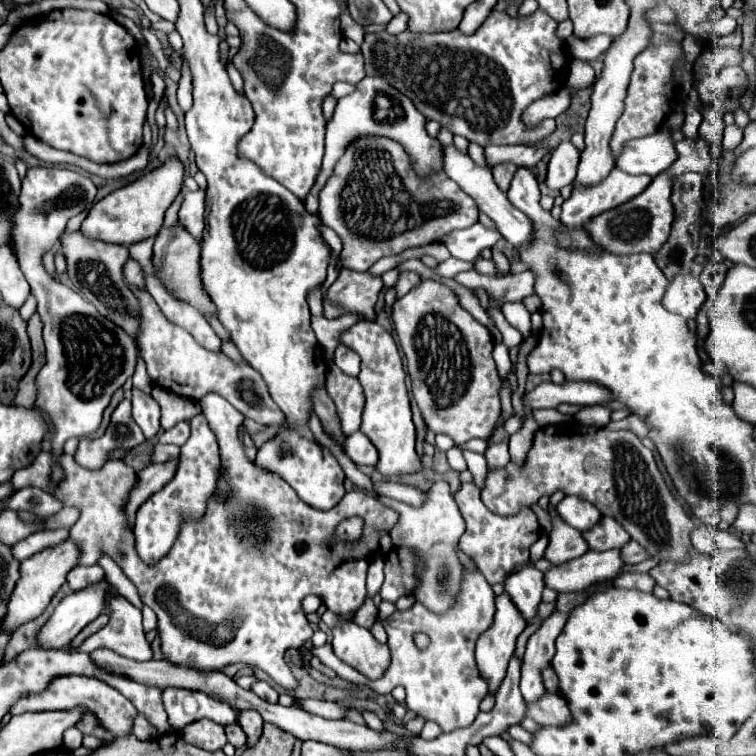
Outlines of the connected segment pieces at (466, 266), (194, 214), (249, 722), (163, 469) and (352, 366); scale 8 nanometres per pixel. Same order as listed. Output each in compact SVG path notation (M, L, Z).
M452 257L448 259L448 261L444 261L444 263L440 263L438 265L438 273L442 275L442 277L454 277L454 275L458 275L458 273L462 273L462 271L470 271L470 269L474 269L474 263L466 263L466 261L454 261Z
M188 191L178 211L178 221L196 239L202 239L204 231L204 191Z
M242 711L240 713L240 719L238 719L238 725L244 729L248 741L246 741L246 747L254 747L262 735L262 717L256 713L256 711Z
M178 457L166 461L166 463L154 463L154 465L148 465L146 469L140 471L140 479L130 495L130 503L128 503L128 519L134 521L136 517L136 511L138 507L154 493L154 491L160 491L166 483L172 481L174 473L176 473L176 467L178 467Z
M338 345L338 347L336 347L334 363L336 363L344 373L348 373L348 375L352 375L352 377L356 377L356 375L360 373L360 359L358 359L358 355L356 355L352 349L344 347L344 345Z

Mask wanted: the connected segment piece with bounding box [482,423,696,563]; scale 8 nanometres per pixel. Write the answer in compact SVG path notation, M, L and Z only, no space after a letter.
M548 425L540 427L534 437L534 445L526 457L526 463L522 467L510 463L506 469L490 471L486 475L486 487L482 491L484 505L498 513L498 515L514 515L518 507L528 507L532 503L538 503L542 495L552 495L554 491L564 491L566 495L576 495L586 501L590 501L602 515L608 515L616 519L630 539L638 541L650 559L658 559L660 563L672 561L672 563L688 563L690 561L690 533L694 531L696 523L688 513L682 509L682 505L674 499L670 489L666 487L654 455L648 447L642 445L642 441L632 431L608 431L604 427L592 427L592 425Z

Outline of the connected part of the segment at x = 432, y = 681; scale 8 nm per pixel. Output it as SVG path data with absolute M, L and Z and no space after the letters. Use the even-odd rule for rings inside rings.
M466 571L458 603L450 611L446 611L446 615L434 615L432 611L426 611L426 607L422 607L420 603L414 603L410 609L400 613L400 619L382 621L388 633L386 645L390 647L390 665L380 679L366 679L350 665L342 663L334 655L330 643L314 647L312 655L334 669L338 677L358 685L368 685L376 693L390 693L396 685L402 685L406 689L406 705L410 711L424 719L436 721L444 731L454 731L460 727L468 727L476 719L480 711L480 701L488 693L486 681L478 677L478 667L474 665L474 647L476 639L494 621L494 613L496 607L492 587L486 583L486 579L482 579L480 571ZM416 633L426 633L430 637L430 645L426 649L416 647Z

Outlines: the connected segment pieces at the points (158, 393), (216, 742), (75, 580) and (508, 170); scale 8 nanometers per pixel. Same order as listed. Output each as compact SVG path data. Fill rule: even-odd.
M154 387L152 397L156 399L156 403L162 409L162 427L174 427L176 423L190 421L194 415L200 413L198 403L194 403L190 399L182 399L162 387Z
M200 719L186 725L182 729L182 737L186 739L186 743L206 751L218 751L226 745L224 727L218 723L210 723L208 719Z
M78 565L68 573L68 585L76 591L82 589L90 583L98 583L98 579L102 579L102 567L100 565Z
M502 165L502 167L492 169L492 173L494 173L494 181L496 181L496 185L498 185L504 193L508 191L510 181L512 181L512 177L514 177L516 171L518 171L518 167L514 167L514 165Z

